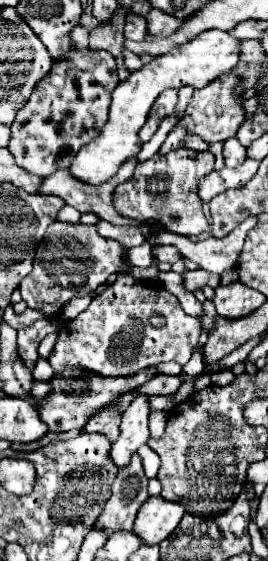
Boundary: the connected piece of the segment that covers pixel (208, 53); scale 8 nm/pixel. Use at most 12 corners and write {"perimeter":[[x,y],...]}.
{"perimeter":[[211,29],[153,57],[113,91],[109,121],[69,171],[109,181],[141,151],[139,129],[169,87],[205,87],[239,61]]}

